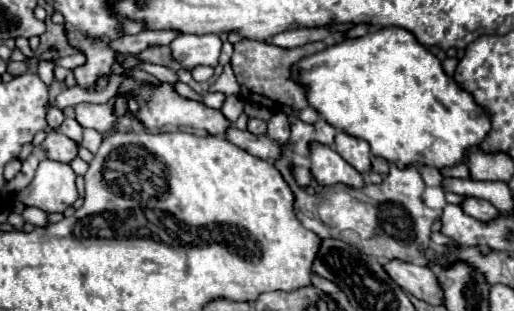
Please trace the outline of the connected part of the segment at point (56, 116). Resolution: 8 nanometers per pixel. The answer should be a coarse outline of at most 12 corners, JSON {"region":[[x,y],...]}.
{"region":[[50,96],[46,120],[50,130],[58,130],[64,122],[62,110]]}

